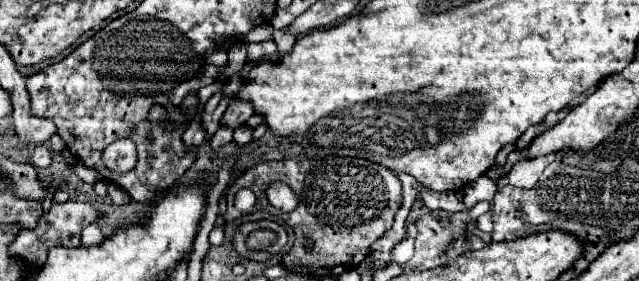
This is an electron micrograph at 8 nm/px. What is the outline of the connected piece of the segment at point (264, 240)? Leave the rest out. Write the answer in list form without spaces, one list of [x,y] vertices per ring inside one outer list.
[[[259,229],[259,231],[251,233],[251,237],[249,237],[249,247],[253,247],[253,249],[267,249],[273,241],[275,241],[275,233]]]

